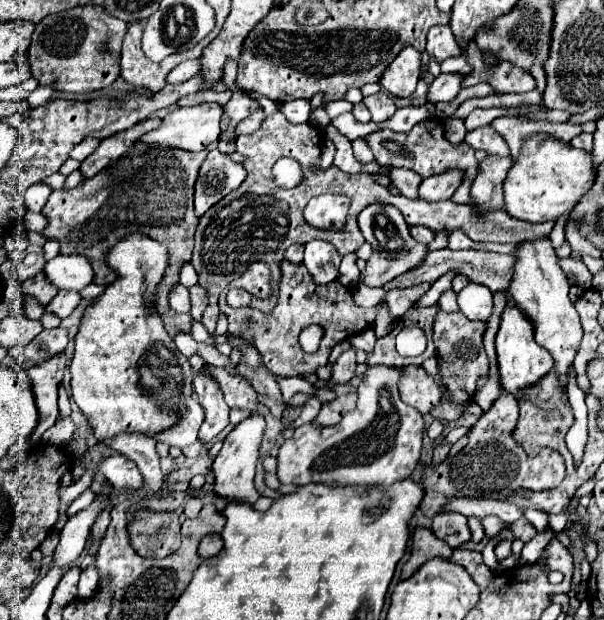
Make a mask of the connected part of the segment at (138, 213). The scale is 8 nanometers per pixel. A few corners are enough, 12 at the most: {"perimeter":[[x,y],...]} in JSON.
{"perimeter":[[209,149],[133,153],[57,189],[41,211],[61,253],[109,285],[109,249],[141,233],[169,251],[153,303],[191,261]]}

